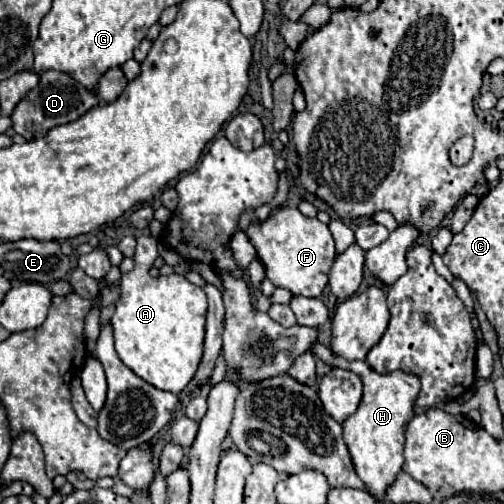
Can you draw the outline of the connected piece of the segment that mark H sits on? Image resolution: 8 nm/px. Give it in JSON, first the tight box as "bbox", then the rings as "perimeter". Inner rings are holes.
{"bbox":[313,343,419,501],"perimeter":[[[321,343],[313,345],[313,353],[323,363],[327,363],[331,367],[355,371],[363,379],[365,389],[363,389],[363,399],[361,399],[359,409],[341,423],[343,439],[351,453],[355,473],[365,483],[367,493],[371,493],[379,501],[385,501],[387,487],[391,487],[391,483],[395,483],[395,475],[399,475],[399,471],[403,469],[403,463],[405,463],[405,457],[403,457],[405,427],[413,419],[413,401],[419,393],[419,379],[415,375],[407,375],[401,371],[379,375],[365,361],[347,361],[347,359],[335,355],[329,347],[323,347]]]}

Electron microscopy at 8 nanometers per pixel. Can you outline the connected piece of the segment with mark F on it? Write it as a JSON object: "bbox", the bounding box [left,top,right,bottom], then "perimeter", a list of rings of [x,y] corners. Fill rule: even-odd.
{"bbox":[249,209,335,297],"perimeter":[[[277,209],[261,225],[249,225],[249,241],[257,249],[257,257],[267,271],[267,279],[275,287],[289,289],[293,295],[319,297],[327,285],[327,273],[335,261],[335,243],[327,225],[319,219],[305,217],[299,209]]]}

